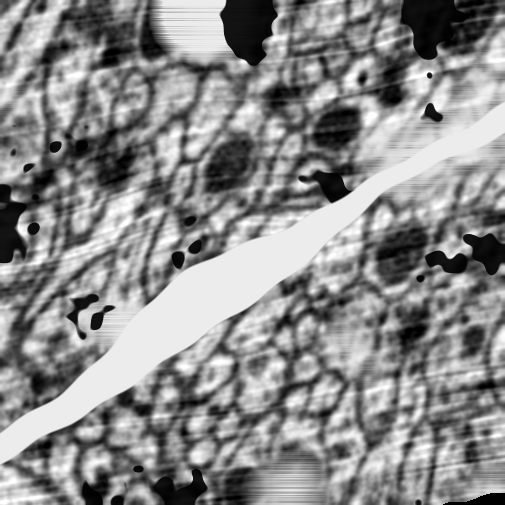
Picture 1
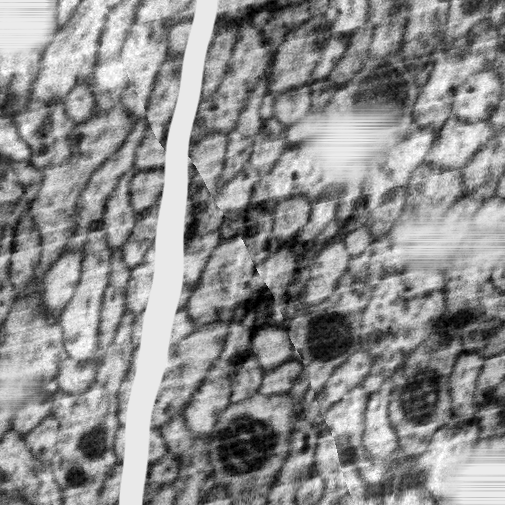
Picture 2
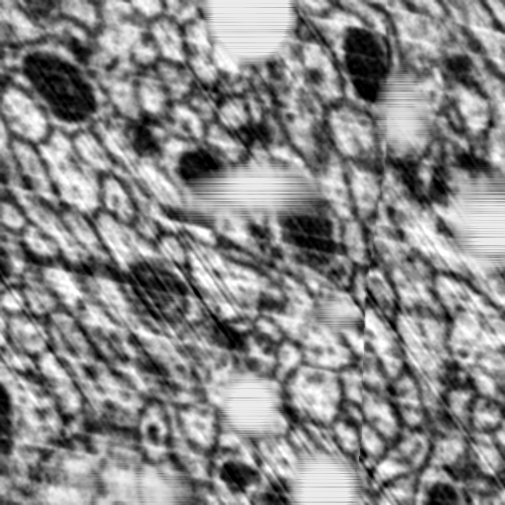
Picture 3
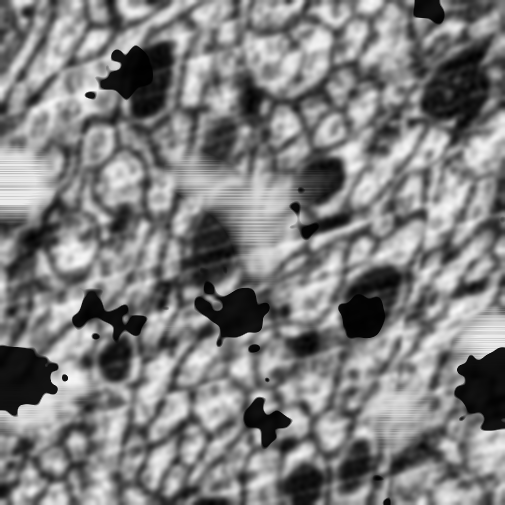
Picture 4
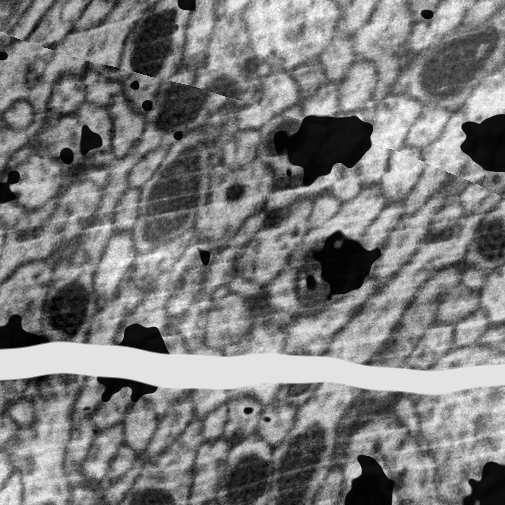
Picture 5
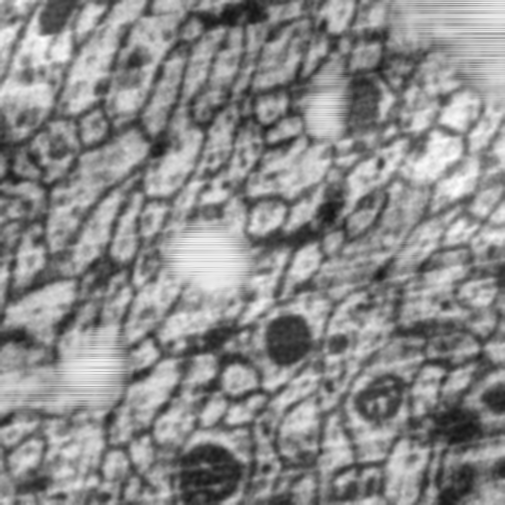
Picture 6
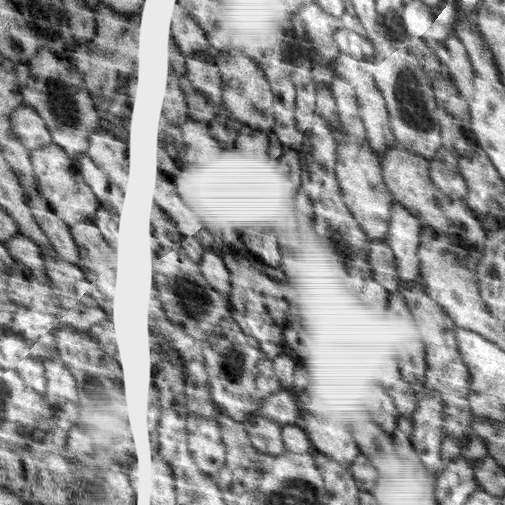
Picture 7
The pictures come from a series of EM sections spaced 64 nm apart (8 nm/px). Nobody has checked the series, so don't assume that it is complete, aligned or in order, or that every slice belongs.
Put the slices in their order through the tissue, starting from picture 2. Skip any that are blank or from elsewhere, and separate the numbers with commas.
2, 6, 7, 1, 3, 4, 5

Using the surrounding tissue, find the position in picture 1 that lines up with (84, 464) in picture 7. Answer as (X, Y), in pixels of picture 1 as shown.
(485, 424)

